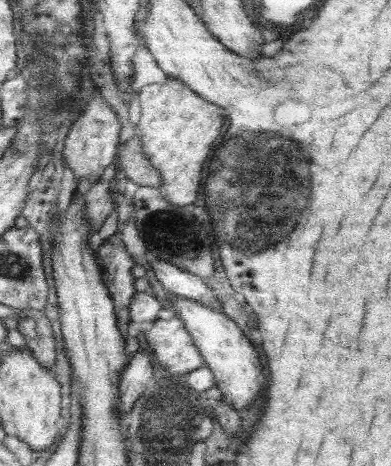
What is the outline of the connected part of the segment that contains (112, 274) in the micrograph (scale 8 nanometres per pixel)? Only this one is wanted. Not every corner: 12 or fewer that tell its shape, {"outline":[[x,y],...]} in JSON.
{"outline":[[117,231],[93,247],[120,335],[129,326],[135,265]]}

